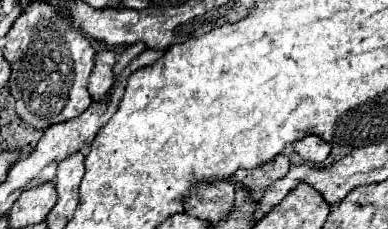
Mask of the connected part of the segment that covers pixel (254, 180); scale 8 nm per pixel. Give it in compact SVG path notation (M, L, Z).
M278 154L268 164L262 164L254 170L236 172L234 180L242 182L252 192L254 200L260 200L260 196L264 196L266 188L272 186L276 180L284 178L284 174L288 174L288 170L290 170L290 158L286 154Z

